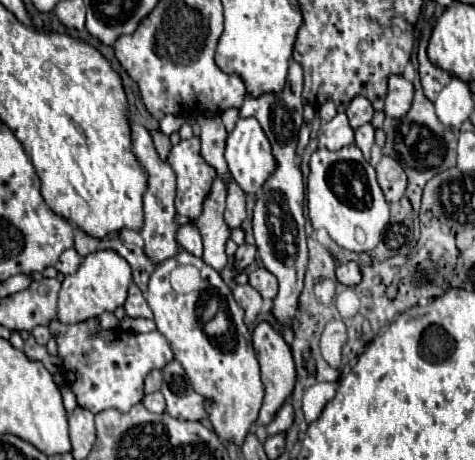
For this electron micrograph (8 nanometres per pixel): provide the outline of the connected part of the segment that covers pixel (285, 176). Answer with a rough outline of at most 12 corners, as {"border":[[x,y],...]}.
{"border":[[302,66],[282,94],[246,96],[276,170],[252,218],[278,278],[272,314],[294,322],[308,264],[298,166]]}

